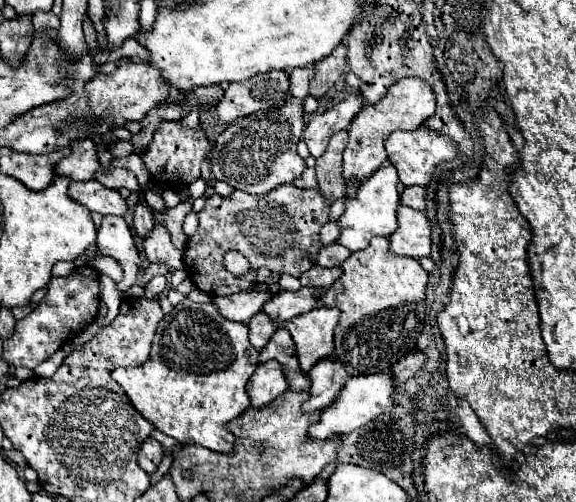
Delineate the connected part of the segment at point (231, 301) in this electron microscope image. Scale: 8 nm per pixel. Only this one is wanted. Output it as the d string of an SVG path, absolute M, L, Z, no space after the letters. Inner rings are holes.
M244 291L226 297L212 297L212 303L216 305L218 313L222 313L222 317L226 317L228 321L248 323L250 317L258 313L264 301L268 301L270 297L270 291Z

